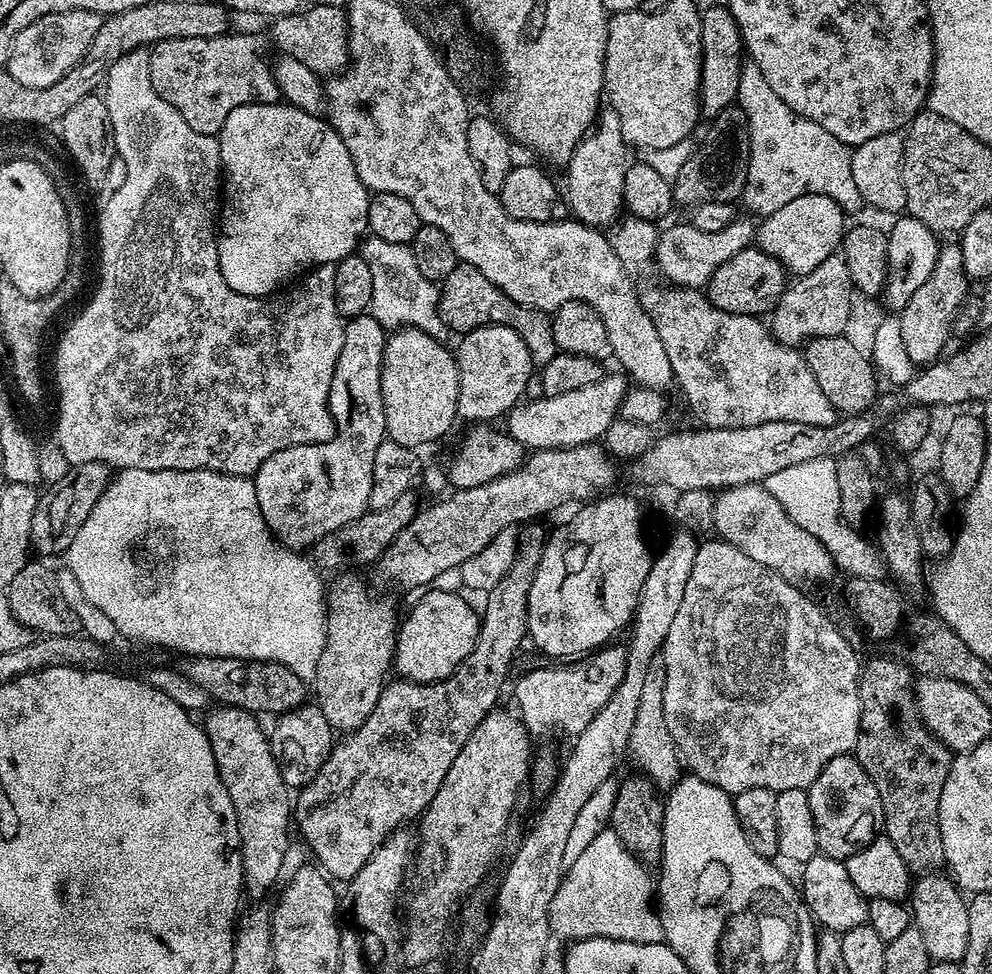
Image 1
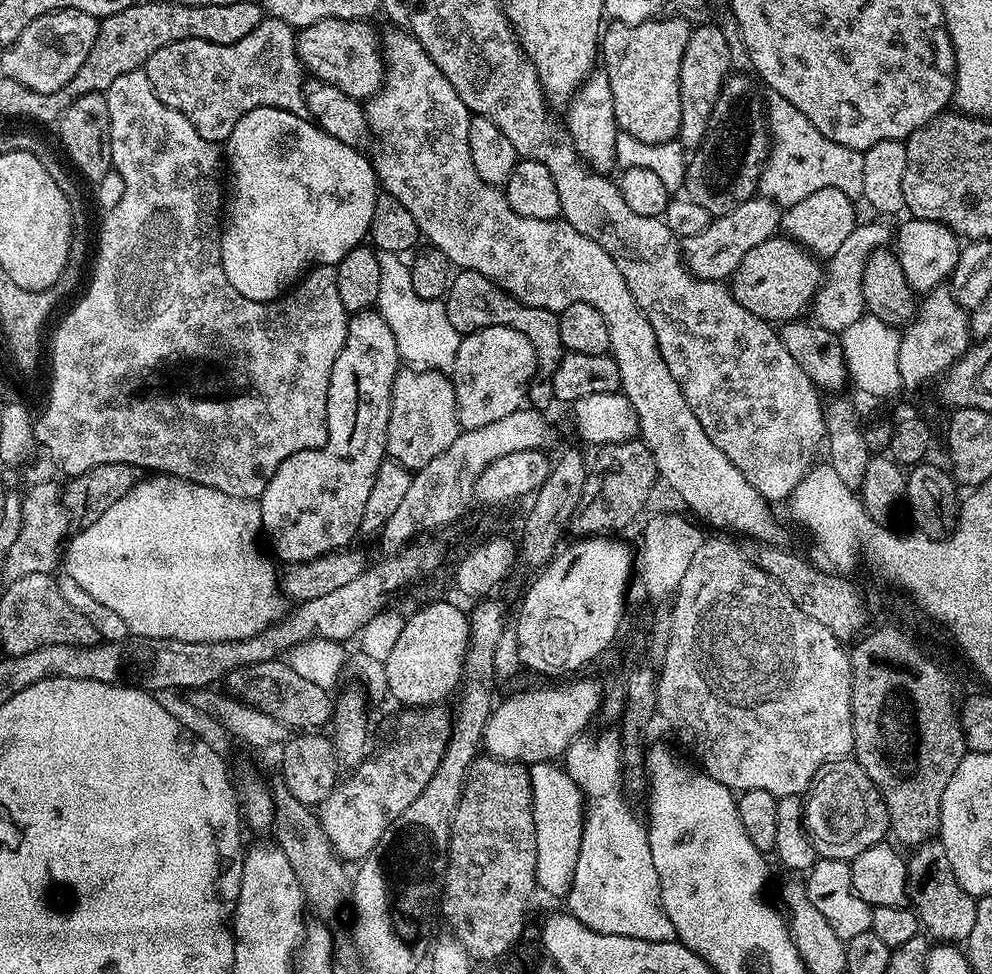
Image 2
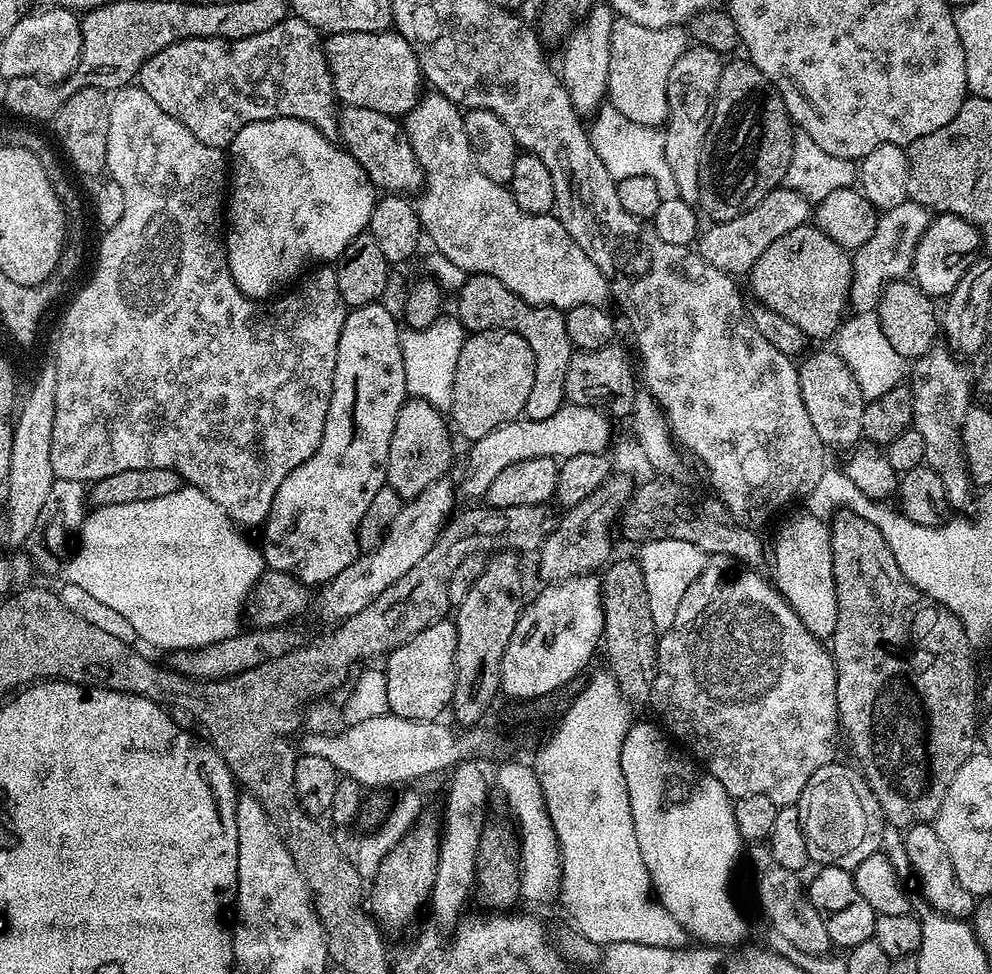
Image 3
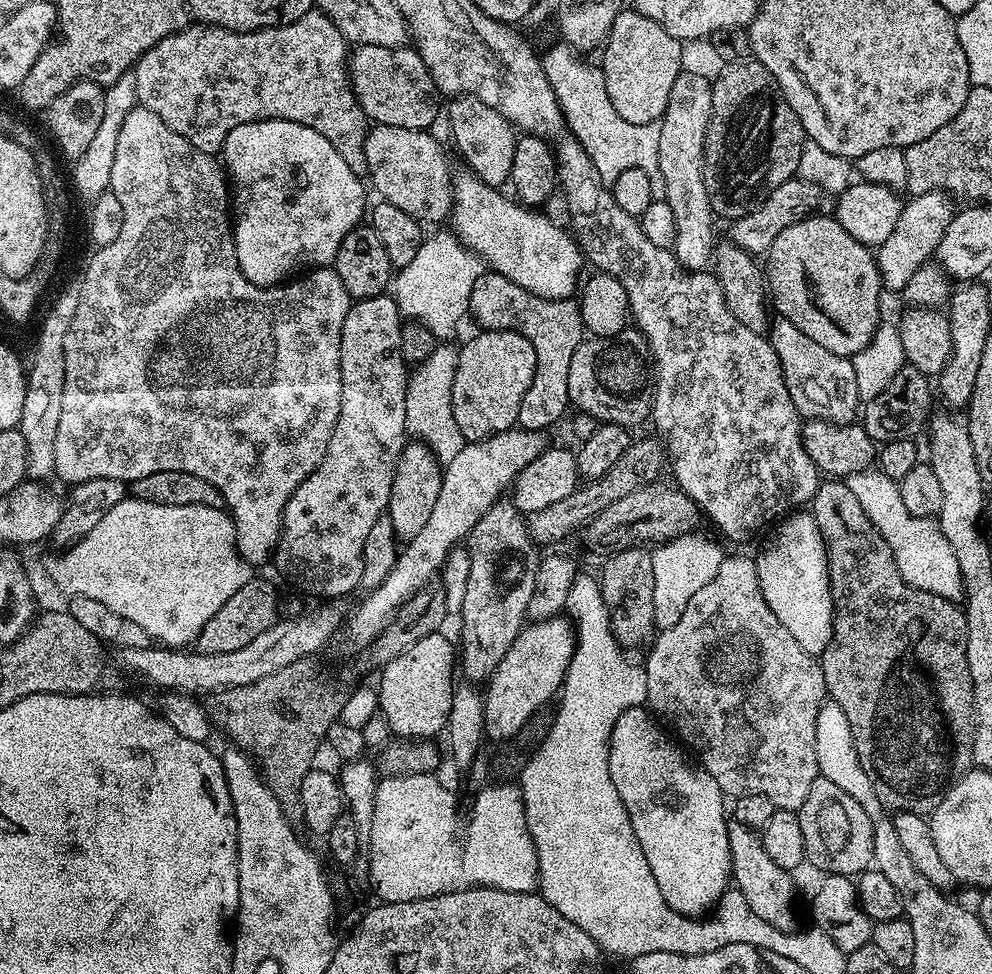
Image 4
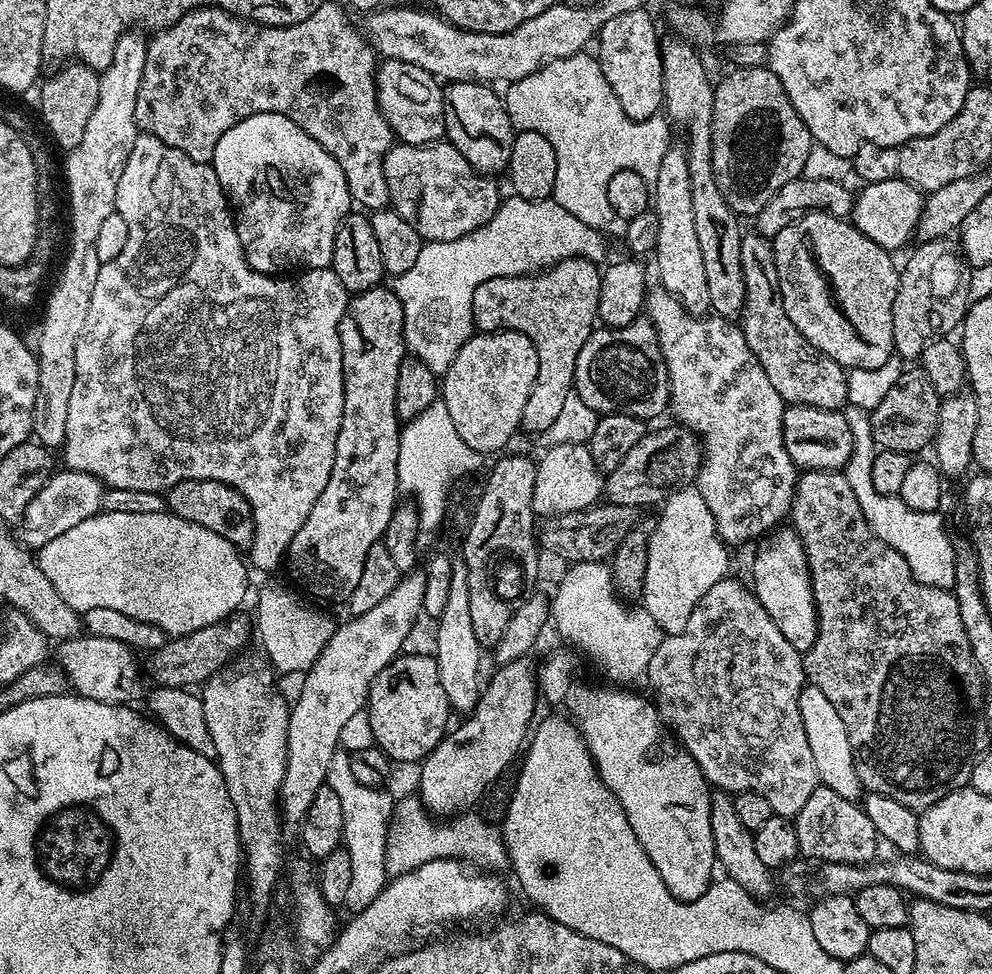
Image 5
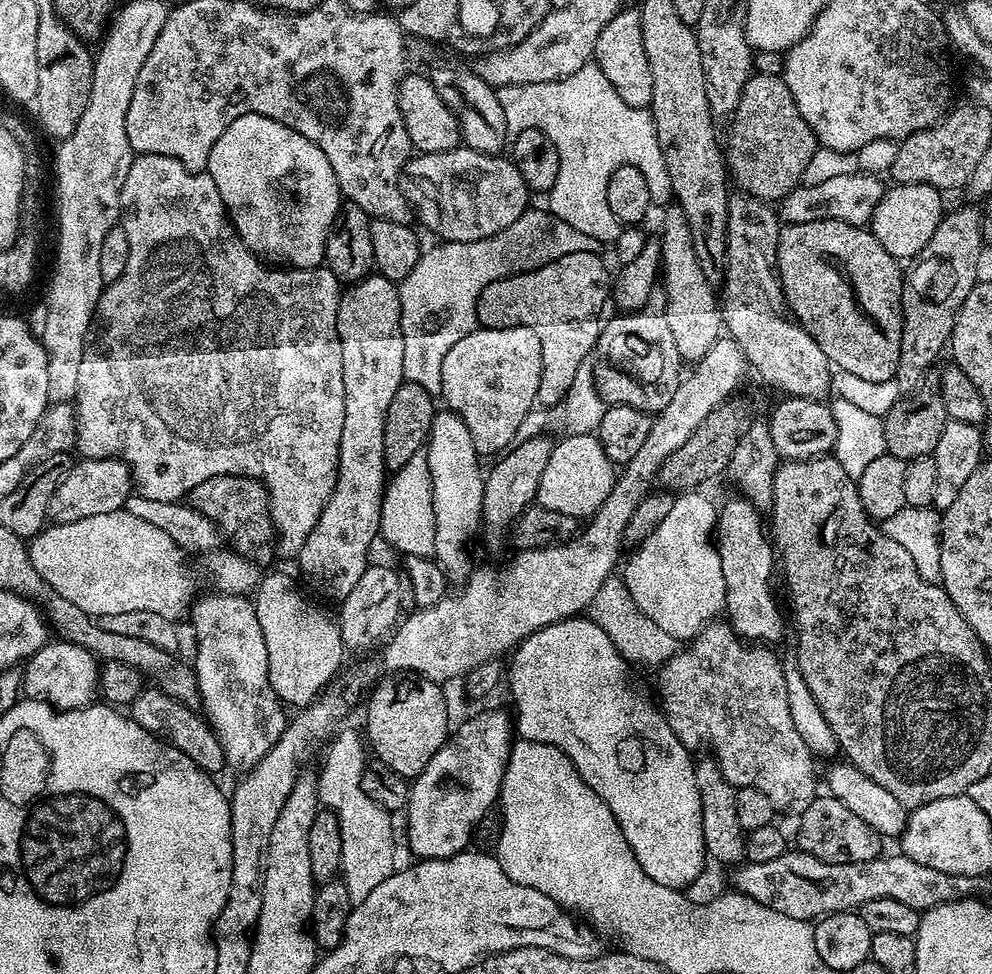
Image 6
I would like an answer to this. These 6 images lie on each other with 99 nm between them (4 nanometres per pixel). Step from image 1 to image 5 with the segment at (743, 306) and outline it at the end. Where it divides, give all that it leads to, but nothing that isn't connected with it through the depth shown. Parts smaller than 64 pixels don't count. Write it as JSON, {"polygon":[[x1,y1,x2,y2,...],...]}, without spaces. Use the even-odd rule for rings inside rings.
{"polygon":[[825,212,806,214,798,222,786,226,786,230,778,230,778,234,771,237,770,243,776,267,776,285,780,287,782,306,786,306,786,314,790,314,790,322,794,322,794,326,798,326,802,338,806,338,806,342,810,342,818,350,822,350,822,354,834,358,834,362,841,364,845,370,852,368,874,370,875,367,882,366,884,362,894,356,894,326,892,323,894,322,894,298,898,294,898,282,900,281,900,268,892,261,893,253,878,246,878,242,870,242,870,238,866,238,866,234,862,234,862,230,858,230,855,224,847,219,831,216]]}

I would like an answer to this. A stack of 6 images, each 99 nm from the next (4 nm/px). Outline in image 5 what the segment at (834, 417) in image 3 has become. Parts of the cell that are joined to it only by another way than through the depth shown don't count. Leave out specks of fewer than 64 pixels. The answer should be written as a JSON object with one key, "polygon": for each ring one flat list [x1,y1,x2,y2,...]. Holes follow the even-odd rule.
{"polygon":[[755,230,745,231,742,242,742,278,746,282,746,298,742,313,744,337,754,350,754,358,762,362,766,378,782,397,785,405,805,404,818,406,822,410,840,410,849,403,847,396,848,372,841,364,834,362,822,350,818,350,790,322,786,306,782,306,780,287,776,285,776,267,772,257,769,237]]}

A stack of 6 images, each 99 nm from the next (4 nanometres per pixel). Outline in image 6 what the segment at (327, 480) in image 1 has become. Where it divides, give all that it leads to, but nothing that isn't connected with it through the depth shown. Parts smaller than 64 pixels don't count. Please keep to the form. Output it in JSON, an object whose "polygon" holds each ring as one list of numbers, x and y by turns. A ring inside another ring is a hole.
{"polygon":[[369,274,362,280,355,281,351,285,352,288,343,293,338,306,338,322,336,329,338,330,338,338,342,346,342,386,344,387,344,409,346,410,346,418,342,418,342,442,340,443,340,453,338,454,338,474,336,475,336,485,330,494,330,498,326,502,326,506,322,510,322,514,318,518,318,522,314,526,314,530,310,530,310,538,306,538,306,542,302,546,298,563,300,563,300,572,304,575,303,583,313,588,316,592,321,592,328,600,341,602,350,594,354,586,357,585,363,572,370,565,368,551,372,548,372,543,378,540,380,536,380,515,382,514,382,502,384,501,384,489,386,487,386,469,384,467,384,451,382,450,382,433,386,431,386,410,390,410,390,401,394,398,394,393,399,390,401,384,405,383,404,367,402,366,402,326,400,325,400,289,393,281,387,280,379,274]]}

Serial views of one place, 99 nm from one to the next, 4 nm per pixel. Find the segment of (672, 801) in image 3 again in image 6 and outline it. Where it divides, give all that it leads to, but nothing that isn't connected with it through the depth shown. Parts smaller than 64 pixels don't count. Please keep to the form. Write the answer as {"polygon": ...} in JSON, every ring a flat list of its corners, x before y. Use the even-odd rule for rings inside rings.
{"polygon":[[591,618,560,620,526,637,522,643,516,645,510,659,512,659,512,665,509,663,506,668,506,688,508,684,509,690,512,691,512,704,516,707,516,712,514,711,515,735,522,740,542,742,562,749,570,758,570,762,574,762,574,770,578,770,582,782,586,782,586,786,590,786,590,790,594,790,594,794,598,794,598,798,602,798,602,802,610,806,610,814,614,814,630,850,634,850,634,858,638,858,638,866,642,866,642,870,650,878,654,878,654,882,662,886,677,890,687,889,687,884,694,883,703,874,704,860,706,861,702,838,702,798,698,794,694,756,690,749,676,737,674,730,670,730,657,701,653,697,651,700,647,690,636,681,636,676,632,673,633,665,621,656,614,642,610,642,610,634,606,634,606,630,602,630,602,626,595,624]]}

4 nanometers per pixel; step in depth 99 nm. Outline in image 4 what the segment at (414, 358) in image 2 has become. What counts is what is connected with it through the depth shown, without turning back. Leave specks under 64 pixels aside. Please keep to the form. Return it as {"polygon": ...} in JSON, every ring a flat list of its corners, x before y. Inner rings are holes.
{"polygon":[[441,343,431,352,421,364,415,365,414,371,408,377,406,390,406,426,407,435,417,441,427,444,428,449,441,462,457,457,458,450,462,450,466,443,462,430,458,430,458,422,454,422,452,413,452,391,454,390,454,370,458,366,458,351,451,348,451,343]]}

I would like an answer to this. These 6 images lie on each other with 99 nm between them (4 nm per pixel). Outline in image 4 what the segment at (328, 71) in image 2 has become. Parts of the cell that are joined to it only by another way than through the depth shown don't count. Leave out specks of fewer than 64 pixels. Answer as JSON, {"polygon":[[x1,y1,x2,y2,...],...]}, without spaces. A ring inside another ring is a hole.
{"polygon":[[362,44,351,49,348,70,352,77,352,89,358,106,373,125,402,126,406,130,419,132,431,129,436,115,441,115,441,93,436,87,426,62,412,46,391,48]]}

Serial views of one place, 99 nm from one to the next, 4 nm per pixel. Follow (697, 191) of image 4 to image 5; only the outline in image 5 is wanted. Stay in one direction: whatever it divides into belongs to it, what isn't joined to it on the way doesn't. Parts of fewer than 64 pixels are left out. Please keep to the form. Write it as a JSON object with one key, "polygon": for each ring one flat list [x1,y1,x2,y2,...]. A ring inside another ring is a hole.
{"polygon":[[669,146,662,158,662,167,658,172,658,182,652,188,652,204,658,218,658,242,654,259,656,272,660,275,659,285,672,296,680,299,680,305,693,314,704,314,709,311,710,290,706,286,706,269,702,262,702,245,698,243,697,227,694,226,694,201,690,195,690,166,688,153,683,147]]}

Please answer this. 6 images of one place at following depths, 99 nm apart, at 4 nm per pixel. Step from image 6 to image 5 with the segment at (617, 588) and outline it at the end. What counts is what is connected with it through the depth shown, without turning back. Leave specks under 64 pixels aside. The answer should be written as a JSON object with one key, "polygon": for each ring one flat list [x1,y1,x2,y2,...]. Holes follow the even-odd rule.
{"polygon":[[582,562,569,569,556,588,556,597,553,595,550,600,554,628,556,624,561,638,569,640,573,649,581,648,612,679,609,681,613,685,636,686,639,680,641,683,648,675,654,650,662,646,666,634,644,607,629,606,621,599,607,563]]}

